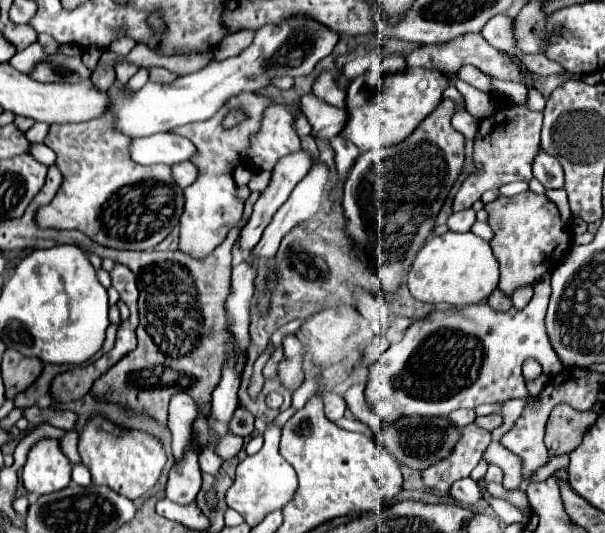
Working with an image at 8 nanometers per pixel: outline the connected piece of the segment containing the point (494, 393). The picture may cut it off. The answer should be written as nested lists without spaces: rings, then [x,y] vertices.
[[[549,273],[535,281],[535,295],[523,311],[509,309],[507,313],[491,309],[487,303],[469,305],[463,309],[431,311],[427,317],[417,319],[403,335],[399,343],[393,343],[373,365],[369,365],[369,385],[365,399],[371,411],[381,423],[393,423],[401,417],[447,417],[455,409],[475,409],[481,403],[505,403],[509,399],[527,399],[529,391],[521,375],[523,363],[533,357],[541,363],[545,375],[557,375],[563,365],[555,355],[549,337],[545,333],[545,313],[549,303],[551,287]]]

